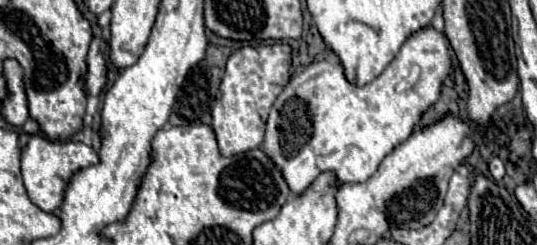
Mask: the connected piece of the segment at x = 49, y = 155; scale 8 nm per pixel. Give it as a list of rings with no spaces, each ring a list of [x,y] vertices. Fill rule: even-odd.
[[[32,135],[22,151],[22,177],[30,201],[38,205],[42,211],[58,211],[64,199],[66,183],[70,183],[74,171],[80,171],[94,163],[98,163],[98,153],[80,141],[50,141],[42,135]]]

